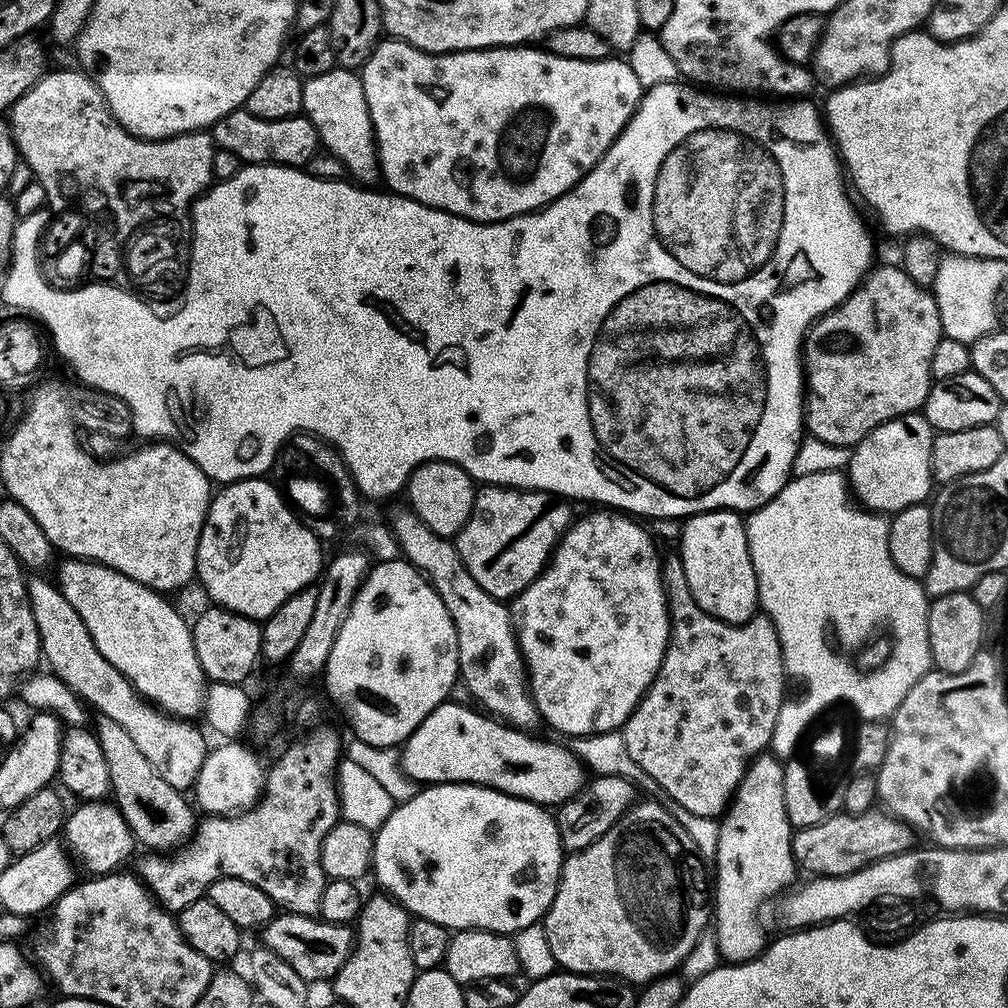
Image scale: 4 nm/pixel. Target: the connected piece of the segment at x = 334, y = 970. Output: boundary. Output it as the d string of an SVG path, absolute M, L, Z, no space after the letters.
M281 911L262 928L263 947L274 950L302 979L331 981L354 951L354 932L347 924L331 924L314 916Z

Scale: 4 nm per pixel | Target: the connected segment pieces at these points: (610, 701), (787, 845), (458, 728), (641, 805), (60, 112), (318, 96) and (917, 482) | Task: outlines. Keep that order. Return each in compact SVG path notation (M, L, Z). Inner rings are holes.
M592 510L589 516L584 516L577 519L564 531L563 538L557 544L556 549L553 550L552 556L548 559L548 564L540 571L540 576L534 578L534 582L530 582L530 586L526 586L526 590L522 590L511 601L510 611L512 614L512 622L516 629L516 641L520 644L520 652L524 655L524 666L528 674L528 691L532 694L532 701L536 703L536 709L540 712L541 721L546 725L549 724L556 732L565 732L568 738L579 736L598 735L601 732L614 732L623 729L624 723L630 718L630 714L638 706L638 702L646 694L646 690L654 682L654 678L658 674L658 670L662 666L662 658L666 654L666 646L668 645L668 638L672 635L672 623L668 621L668 597L664 594L664 586L662 583L662 564L658 559L656 560L656 544L652 541L652 536L643 528L639 519L633 518L631 515L625 514L619 510Z
M761 754L748 765L744 771L744 777L738 787L736 787L736 794L732 798L731 804L728 805L726 811L723 813L722 819L719 821L720 837L718 838L718 850L716 851L716 859L714 861L714 935L718 942L718 950L721 957L729 964L742 964L746 960L755 960L766 947L766 939L764 940L764 932L760 929L760 907L764 903L771 901L777 894L785 891L793 883L792 880L798 873L798 865L794 857L792 857L792 834L793 827L788 821L786 814L786 802L782 802L782 774L784 773L784 764L781 763L775 755Z
M445 702L438 705L404 741L402 751L399 753L400 765L410 779L424 786L478 784L541 806L565 804L575 792L579 792L584 787L586 768L579 757L565 745L563 748L560 744L539 740L538 737L532 736L536 734L529 734L527 731L511 727L475 707L463 708L460 704L452 703Z
M641 799L632 805L623 818L602 838L598 838L590 846L586 846L580 852L565 855L564 864L560 867L560 881L554 894L554 902L548 907L548 913L543 918L546 930L546 943L554 954L557 965L565 972L581 972L587 976L614 976L618 980L633 986L643 986L659 976L667 976L679 969L680 963L690 954L694 942L709 927L710 924L710 872L706 869L706 861L700 856L700 851L694 846L690 834L664 809L663 803L655 804L652 800Z
M64 68L61 72L49 70L10 109L10 127L16 143L19 159L29 164L35 181L45 190L47 207L64 214L71 204L86 214L86 206L100 208L104 204L112 204L112 182L120 182L122 178L140 178L140 192L152 192L168 198L160 198L160 202L148 202L150 211L159 210L170 213L170 208L184 209L190 198L208 191L214 180L214 158L217 147L212 133L208 130L183 132L171 136L169 140L141 140L133 132L126 131L112 117L104 95L96 85L95 79L87 71L75 72L72 68Z
M337 66L317 76L309 75L304 80L303 115L318 130L325 149L329 148L350 171L363 170L364 139L372 136L372 120L368 117L364 91L355 71Z
M920 414L899 416L897 420L888 420L878 425L850 452L852 461L849 462L848 468L846 467L846 479L855 499L865 509L877 514L895 514L906 506L925 503L934 488L933 435L934 430Z

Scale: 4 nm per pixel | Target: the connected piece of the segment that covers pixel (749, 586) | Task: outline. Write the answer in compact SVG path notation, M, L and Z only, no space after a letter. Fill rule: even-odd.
M717 508L714 512L700 512L683 521L684 529L680 532L678 555L684 563L684 573L690 594L710 615L725 620L728 624L744 624L758 612L758 586L754 566L748 549L748 530L741 513L726 508Z

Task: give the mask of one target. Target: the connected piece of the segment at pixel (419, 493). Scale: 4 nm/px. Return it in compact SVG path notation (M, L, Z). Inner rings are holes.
M427 460L425 464L418 465L406 485L406 497L412 503L409 504L411 511L422 522L426 522L434 534L445 538L455 538L462 526L466 526L477 491L472 475L462 470L462 466L451 464L449 460Z

